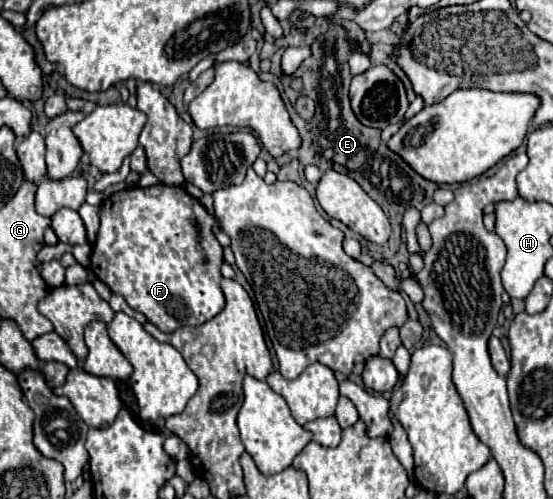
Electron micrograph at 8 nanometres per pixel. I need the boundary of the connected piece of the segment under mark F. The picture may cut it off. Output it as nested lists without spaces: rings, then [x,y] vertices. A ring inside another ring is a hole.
[[[159,183],[145,189],[131,187],[117,191],[101,203],[101,227],[89,269],[163,333],[203,325],[225,305],[219,287],[223,247],[213,227],[219,227],[219,219],[183,187]],[[193,219],[203,223],[203,241],[197,241]],[[193,243],[201,243],[207,263],[201,263],[201,253],[193,249]]]

